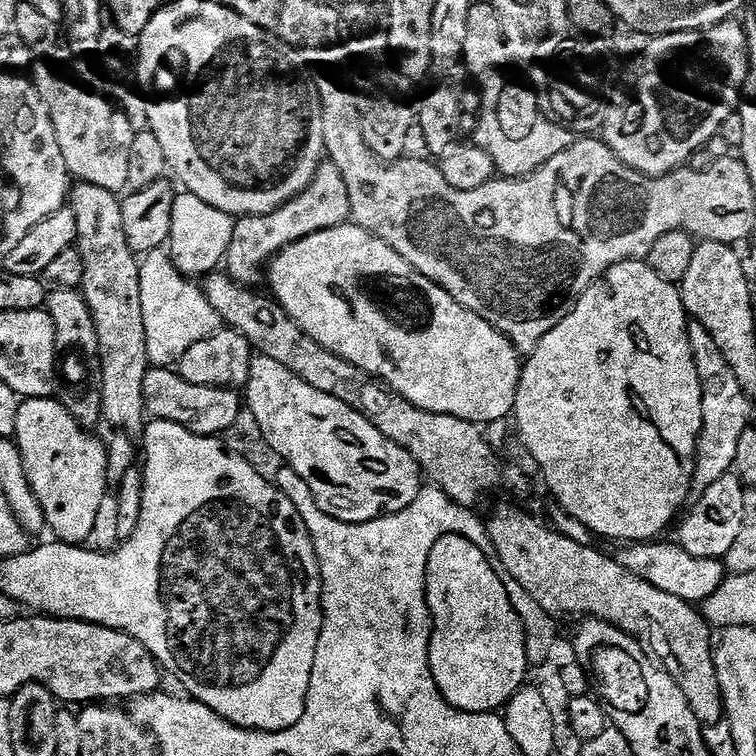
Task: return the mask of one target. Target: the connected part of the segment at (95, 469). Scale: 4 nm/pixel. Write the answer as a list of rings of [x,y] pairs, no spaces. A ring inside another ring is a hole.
[[[28,398],[18,410],[18,430],[14,441],[20,450],[20,457],[26,470],[26,478],[46,514],[51,535],[65,544],[83,545],[91,541],[94,518],[102,498],[109,491],[107,482],[107,452],[105,441],[95,440],[91,431],[80,427],[77,420],[56,398]]]

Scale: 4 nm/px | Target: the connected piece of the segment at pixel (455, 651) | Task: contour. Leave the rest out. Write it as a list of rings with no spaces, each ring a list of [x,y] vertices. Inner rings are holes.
[[[450,534],[438,538],[434,542],[434,550],[430,550],[430,562],[426,566],[426,598],[428,599],[428,609],[432,615],[432,637],[430,638],[430,670],[442,698],[451,708],[457,708],[463,712],[496,712],[507,705],[509,698],[518,691],[519,688],[525,687],[530,667],[526,656],[526,633],[518,614],[510,604],[509,595],[506,594],[506,587],[502,584],[501,578],[494,570],[492,560],[474,544],[458,534]]]

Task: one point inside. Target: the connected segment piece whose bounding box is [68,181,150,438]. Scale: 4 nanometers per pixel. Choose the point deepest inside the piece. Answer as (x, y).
(111, 287)

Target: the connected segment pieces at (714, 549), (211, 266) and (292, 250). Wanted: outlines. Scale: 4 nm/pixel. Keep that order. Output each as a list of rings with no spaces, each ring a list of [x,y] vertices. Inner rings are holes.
[[[729,474],[718,478],[718,482],[710,486],[710,490],[699,493],[697,500],[700,501],[696,505],[693,503],[687,509],[688,517],[686,512],[683,519],[679,521],[681,524],[678,542],[682,550],[686,550],[686,554],[694,554],[694,558],[724,560],[734,542],[737,541],[746,519],[744,492],[746,493],[746,485],[741,482],[740,477]]]
[[[181,191],[174,202],[174,218],[166,245],[173,266],[189,278],[204,278],[217,271],[225,263],[235,225],[236,220],[230,214],[210,206],[210,202],[202,202],[193,192]]]
[[[355,222],[339,224],[330,230],[310,234],[290,246],[286,246],[273,256],[272,263],[268,265],[266,284],[272,287],[271,295],[276,303],[281,304],[286,310],[286,314],[290,314],[290,318],[294,318],[294,322],[298,322],[298,326],[302,326],[302,330],[306,334],[310,334],[310,338],[314,338],[314,342],[318,342],[318,346],[326,346],[326,350],[330,350],[346,362],[358,366],[358,370],[383,382],[393,392],[406,398],[414,406],[434,414],[450,414],[454,418],[462,418],[466,422],[481,426],[492,424],[495,420],[504,420],[507,416],[509,419],[513,415],[522,367],[521,353],[517,352],[515,346],[498,329],[490,326],[490,322],[478,318],[478,314],[463,308],[454,297],[446,294],[446,290],[442,290],[442,286],[430,282],[430,278],[426,278],[418,270],[414,270],[414,266],[410,266],[410,262],[406,262],[406,258],[402,258],[402,254],[398,254],[386,242],[382,242],[382,238],[370,234],[370,230],[366,230],[361,224]]]

